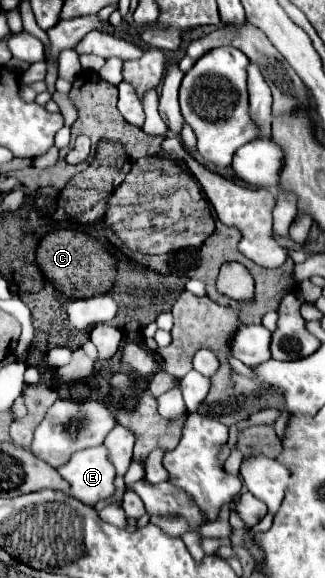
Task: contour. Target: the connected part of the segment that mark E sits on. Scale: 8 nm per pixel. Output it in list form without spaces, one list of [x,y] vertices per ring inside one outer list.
[[[104,444],[76,452],[58,472],[70,482],[72,496],[84,504],[94,506],[98,500],[114,494],[116,470]]]

